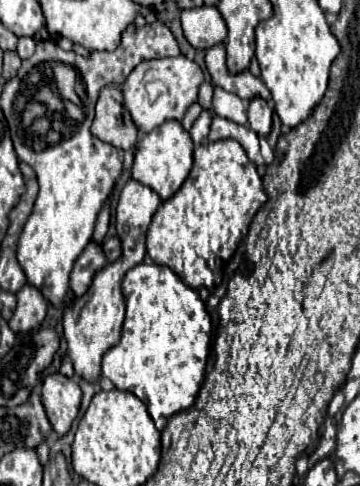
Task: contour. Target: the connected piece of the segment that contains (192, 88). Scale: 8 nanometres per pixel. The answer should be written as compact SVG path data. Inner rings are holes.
M162 57L142 61L134 67L134 71L122 83L122 105L132 115L134 125L142 133L150 133L160 127L168 119L182 119L186 109L198 99L198 87L204 81L204 73L192 59L178 57ZM158 83L158 87L154 87Z

